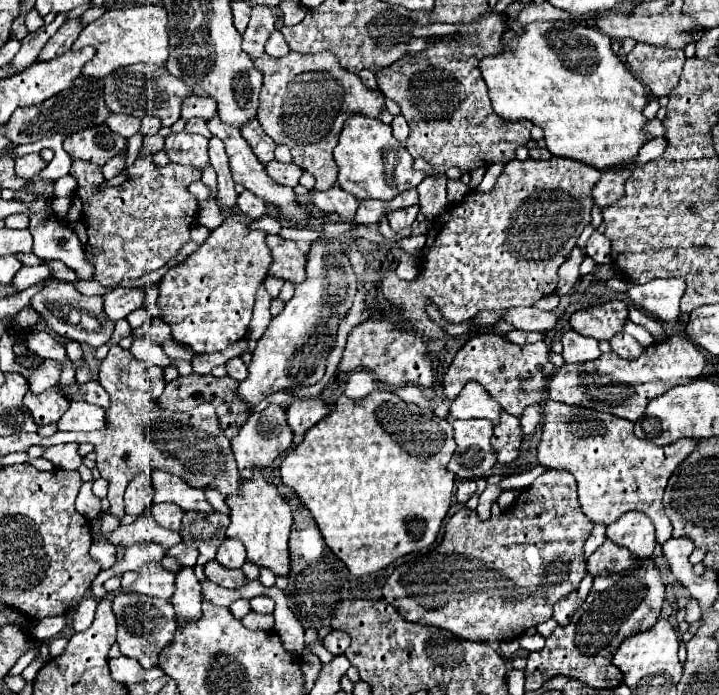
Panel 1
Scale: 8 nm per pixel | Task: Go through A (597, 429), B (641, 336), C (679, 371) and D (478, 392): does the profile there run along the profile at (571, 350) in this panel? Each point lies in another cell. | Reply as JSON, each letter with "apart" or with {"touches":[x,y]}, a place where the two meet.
{"A":"apart","B":"apart","C":{"touches":[585,362]},"D":"apart"}

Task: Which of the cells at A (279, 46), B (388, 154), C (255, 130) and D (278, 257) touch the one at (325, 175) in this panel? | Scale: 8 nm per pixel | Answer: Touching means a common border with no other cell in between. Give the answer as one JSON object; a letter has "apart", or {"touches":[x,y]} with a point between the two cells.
{"A":{"touches":[276,57]},"B":{"touches":[338,140]},"C":{"touches":[265,131]},"D":"apart"}

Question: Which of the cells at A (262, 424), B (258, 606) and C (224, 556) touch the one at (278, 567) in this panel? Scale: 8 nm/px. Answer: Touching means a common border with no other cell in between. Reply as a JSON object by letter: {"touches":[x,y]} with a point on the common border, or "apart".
{"A":{"touches":[252,475]},"B":"apart","C":{"touches":[243,546]}}

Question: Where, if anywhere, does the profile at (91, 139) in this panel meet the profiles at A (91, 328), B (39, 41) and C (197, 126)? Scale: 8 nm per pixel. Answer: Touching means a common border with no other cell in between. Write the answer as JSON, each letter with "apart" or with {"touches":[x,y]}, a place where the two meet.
{"A":"apart","B":"apart","C":"apart"}

